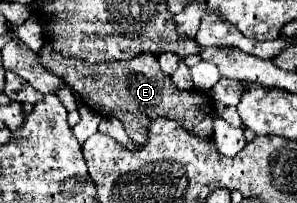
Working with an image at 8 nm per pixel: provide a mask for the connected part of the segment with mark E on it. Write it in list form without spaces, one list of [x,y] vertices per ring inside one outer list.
[[[46,40],[40,50],[42,64],[64,78],[64,82],[78,92],[82,104],[86,104],[90,110],[98,112],[100,116],[118,118],[124,124],[126,134],[130,140],[142,144],[146,142],[146,126],[150,118],[166,116],[176,120],[184,130],[196,134],[196,136],[210,136],[212,134],[212,116],[214,116],[214,104],[212,98],[206,92],[194,90],[178,90],[172,84],[172,78],[164,74],[158,66],[158,58],[150,52],[144,52],[130,60],[120,62],[102,62],[102,64],[88,64],[80,62],[80,58],[64,58],[62,54],[56,54]]]

